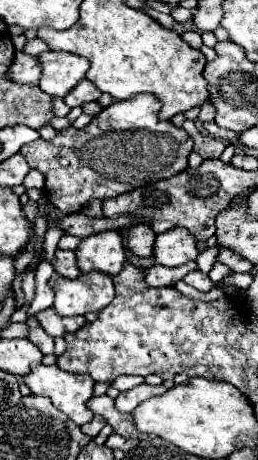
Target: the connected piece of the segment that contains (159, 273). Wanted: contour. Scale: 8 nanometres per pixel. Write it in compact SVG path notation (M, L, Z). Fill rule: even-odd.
M183 264L177 268L167 268L167 266L153 266L145 270L145 282L149 286L173 286L177 280L181 280L187 272L197 270L197 264Z

